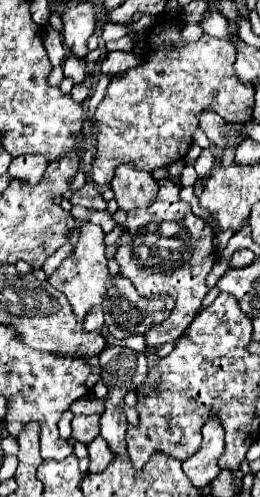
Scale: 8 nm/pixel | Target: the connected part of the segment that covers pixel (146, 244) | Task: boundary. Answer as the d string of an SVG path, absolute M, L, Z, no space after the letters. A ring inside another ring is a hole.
M162 179L158 183L160 183L160 191L152 205L142 207L142 209L132 209L126 213L128 219L122 225L122 229L124 229L122 237L116 241L116 257L114 257L116 263L120 265L122 275L128 277L136 285L140 295L154 297L158 293L170 293L176 299L176 307L170 313L170 319L166 319L166 323L154 327L154 331L146 333L146 341L150 345L150 355L148 355L150 367L154 363L158 363L158 359L160 359L160 357L152 355L152 347L176 341L186 331L186 327L192 323L192 319L196 317L196 313L202 307L202 301L208 293L206 277L212 271L212 265L217 260L217 252L212 243L214 233L204 219L196 217L190 211L188 203L178 199L178 193L182 187L172 183L170 179ZM166 221L176 221L184 229L180 229L180 233L176 233L174 237L168 237L168 239L164 239L164 237L146 239L146 225L166 223Z

